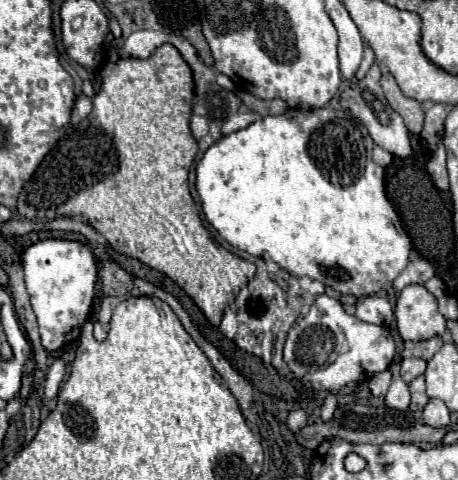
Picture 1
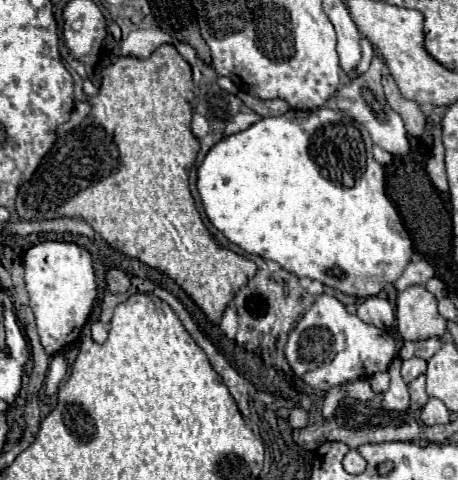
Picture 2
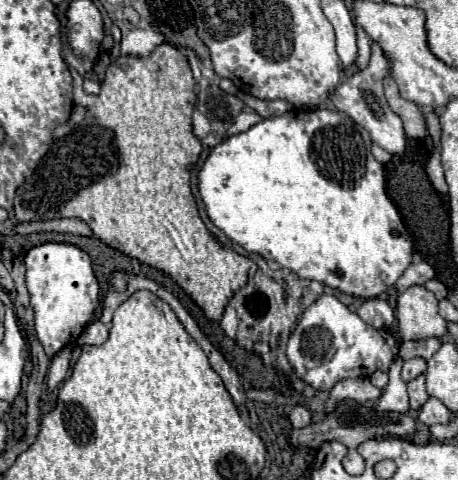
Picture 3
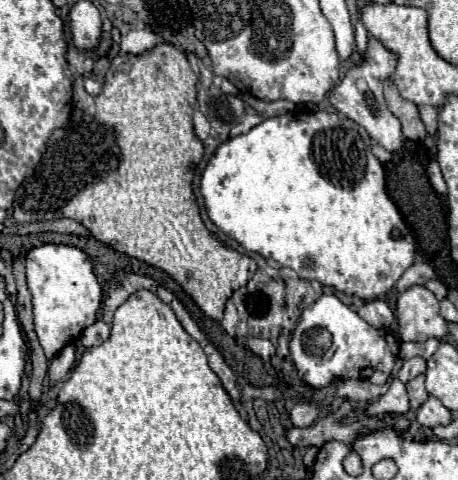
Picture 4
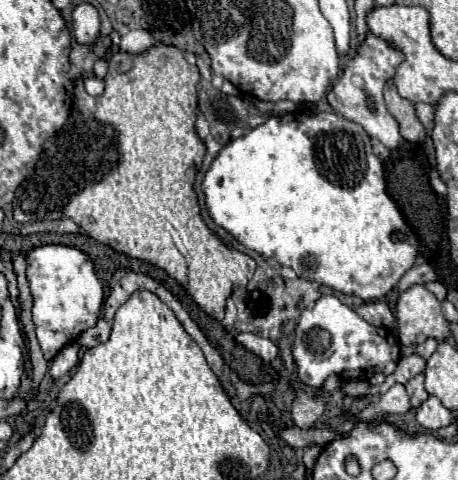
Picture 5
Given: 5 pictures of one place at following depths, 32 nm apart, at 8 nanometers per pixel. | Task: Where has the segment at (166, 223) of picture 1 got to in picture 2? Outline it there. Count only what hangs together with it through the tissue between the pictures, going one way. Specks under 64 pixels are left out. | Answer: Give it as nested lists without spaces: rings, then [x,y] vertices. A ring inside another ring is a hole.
[[[162,44],[158,46],[148,58],[140,60],[140,58],[118,58],[114,64],[106,66],[104,72],[102,72],[102,84],[100,84],[100,92],[90,98],[90,104],[92,104],[92,110],[90,114],[84,118],[82,124],[78,124],[76,128],[72,128],[70,132],[64,134],[64,140],[62,136],[56,140],[54,148],[44,156],[44,160],[40,162],[38,170],[34,172],[34,176],[20,188],[18,192],[18,198],[16,198],[16,212],[22,220],[52,220],[52,214],[54,216],[68,216],[68,218],[74,218],[74,216],[80,216],[84,218],[92,228],[94,232],[98,232],[112,248],[120,250],[122,254],[126,256],[132,256],[132,258],[138,258],[140,262],[152,266],[152,268],[158,268],[162,272],[166,272],[170,278],[176,280],[178,286],[182,286],[182,290],[204,310],[204,314],[208,316],[208,320],[212,324],[220,324],[220,318],[224,314],[224,308],[232,302],[234,294],[248,282],[250,274],[256,272],[256,264],[246,260],[244,256],[238,256],[234,254],[232,250],[228,248],[222,248],[216,244],[216,240],[210,236],[208,228],[204,226],[198,210],[196,210],[196,204],[194,204],[194,198],[190,194],[190,188],[188,188],[188,172],[196,160],[196,154],[200,150],[200,144],[198,140],[194,138],[192,130],[190,130],[190,120],[192,120],[192,112],[194,112],[194,82],[192,82],[192,70],[188,66],[188,62],[178,54],[178,50],[172,46],[172,44]]]

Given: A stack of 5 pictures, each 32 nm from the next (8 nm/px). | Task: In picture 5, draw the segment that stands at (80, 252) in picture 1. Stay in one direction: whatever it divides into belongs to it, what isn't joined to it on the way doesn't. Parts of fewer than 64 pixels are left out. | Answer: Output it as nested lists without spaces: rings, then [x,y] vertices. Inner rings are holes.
[[[64,244],[40,246],[30,250],[26,260],[28,260],[26,276],[34,298],[32,320],[36,324],[36,334],[42,352],[46,360],[52,360],[66,344],[76,342],[84,330],[96,324],[104,302],[102,284],[94,272],[92,260],[72,246]]]

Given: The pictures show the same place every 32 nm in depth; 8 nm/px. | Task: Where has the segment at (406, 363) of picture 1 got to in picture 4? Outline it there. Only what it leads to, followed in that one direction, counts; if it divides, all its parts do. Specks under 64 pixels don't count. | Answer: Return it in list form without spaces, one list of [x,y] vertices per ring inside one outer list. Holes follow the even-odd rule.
[[[408,358],[408,360],[404,360],[398,376],[402,382],[408,382],[422,372],[426,372],[426,360],[424,358]]]

